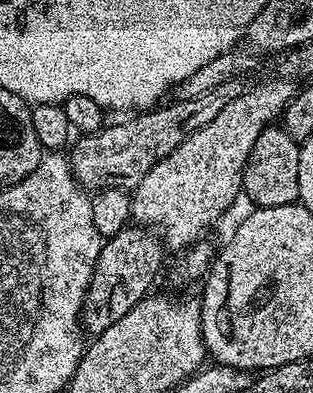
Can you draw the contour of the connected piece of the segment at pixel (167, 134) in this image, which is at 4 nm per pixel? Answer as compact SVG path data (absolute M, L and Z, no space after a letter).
M232 78L227 80L227 84L219 84L219 88L211 88L211 92L203 92L203 96L195 96L195 100L173 100L170 101L170 106L158 105L136 116L126 117L129 118L126 122L117 122L114 126L106 124L93 134L78 137L67 154L69 166L73 169L73 179L86 192L110 188L132 192L139 180L143 180L143 176L147 176L147 172L151 172L151 168L159 164L159 160L171 156L171 152L175 152L175 148L179 148L179 144L183 144L187 136L199 132L199 128L207 128L207 124L211 124L211 120L215 120L215 116L219 116L219 112L223 112L223 108L231 104L231 100L238 98L245 89L247 86L242 79Z

